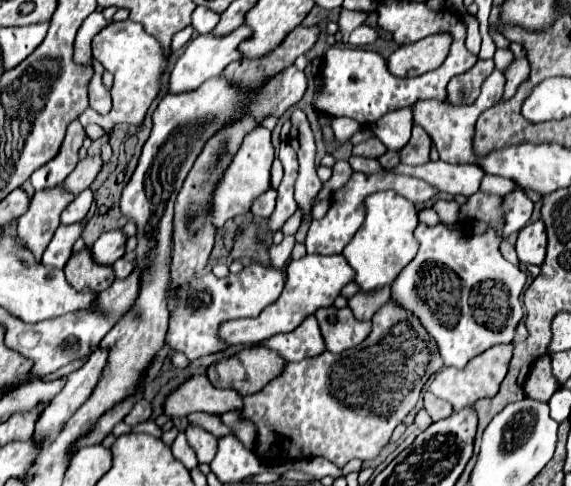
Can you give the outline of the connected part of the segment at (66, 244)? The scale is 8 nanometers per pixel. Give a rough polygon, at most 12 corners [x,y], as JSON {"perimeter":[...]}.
{"perimeter":[[81,224],[59,226],[43,254],[43,264],[63,268]]}

